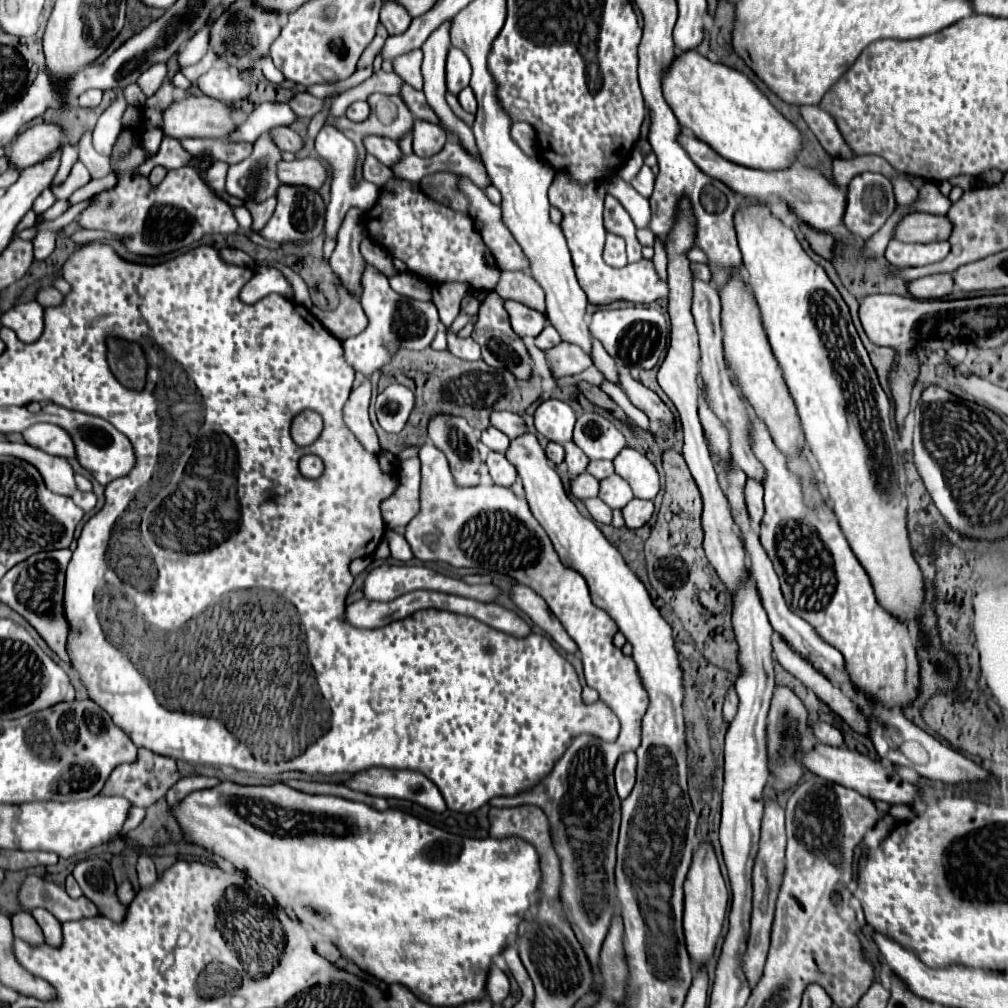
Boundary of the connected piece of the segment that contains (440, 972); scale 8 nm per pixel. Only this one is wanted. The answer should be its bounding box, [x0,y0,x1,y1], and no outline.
[169,782,541,1006]

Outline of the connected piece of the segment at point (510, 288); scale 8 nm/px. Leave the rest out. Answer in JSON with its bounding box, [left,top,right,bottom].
[495,270,545,316]

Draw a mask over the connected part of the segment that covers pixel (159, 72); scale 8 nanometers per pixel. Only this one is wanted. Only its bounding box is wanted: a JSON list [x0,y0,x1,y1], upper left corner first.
[137,64,167,98]

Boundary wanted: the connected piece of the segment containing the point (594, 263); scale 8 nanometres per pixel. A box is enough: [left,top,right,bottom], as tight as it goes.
[549,176,667,306]

